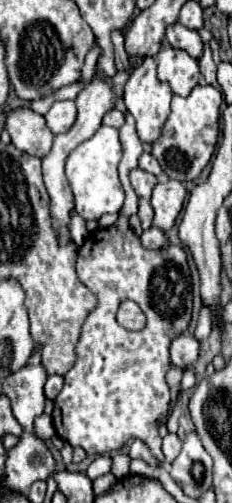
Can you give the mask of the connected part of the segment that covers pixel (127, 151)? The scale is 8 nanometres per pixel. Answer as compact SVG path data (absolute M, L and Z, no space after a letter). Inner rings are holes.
M125 113L125 125L119 133L123 147L119 179L125 189L125 203L119 219L107 229L95 229L79 249L77 275L97 295L99 305L83 325L77 343L77 363L65 375L65 387L55 399L53 427L61 439L71 447L83 447L87 455L111 453L121 449L129 439L143 439L163 463L159 423L163 423L171 401L165 381L165 373L171 367L169 345L177 335L187 331L191 321L191 275L187 255L181 247L165 245L157 251L145 249L129 225L129 215L137 213L139 201L129 183L129 173L137 167L137 159L143 153L131 113ZM127 299L135 301L147 317L141 331L129 331L115 321L117 307Z

